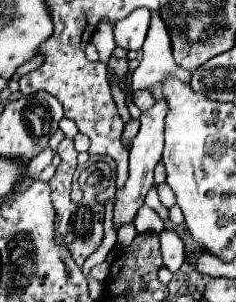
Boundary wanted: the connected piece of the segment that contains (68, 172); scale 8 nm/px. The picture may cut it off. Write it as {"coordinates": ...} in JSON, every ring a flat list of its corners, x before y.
{"coordinates":[[64,139,58,145,58,155,60,155,60,165,56,169,54,179,50,181,50,189,52,189,52,203,56,209,56,227,58,227,58,237,62,237,62,241,66,241,66,247,70,249,74,261,78,267,82,267,82,263,100,247,102,239,104,239,104,205,102,203,94,203,94,205,82,205,82,203,74,203,70,199,70,185,72,185,72,175,76,171,76,149,72,139]]}

